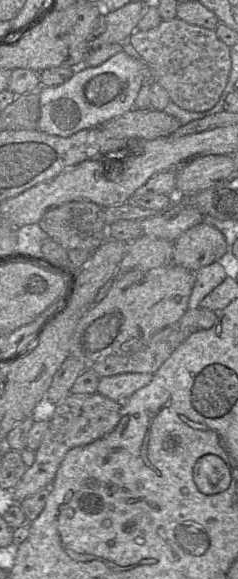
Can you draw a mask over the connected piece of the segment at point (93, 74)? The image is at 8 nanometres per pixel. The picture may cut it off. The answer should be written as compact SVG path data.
M124 51L115 54L99 66L81 66L75 69L73 76L67 82L59 86L39 88L37 92L40 101L40 117L37 130L50 135L70 137L81 130L100 126L132 110L138 93L148 78L151 82L150 70L145 62L131 57Z

